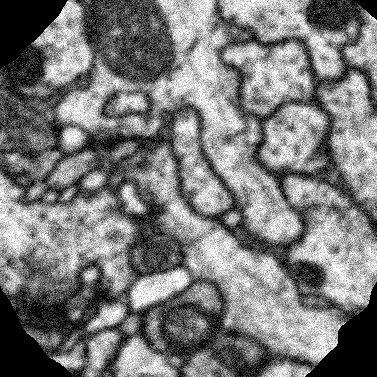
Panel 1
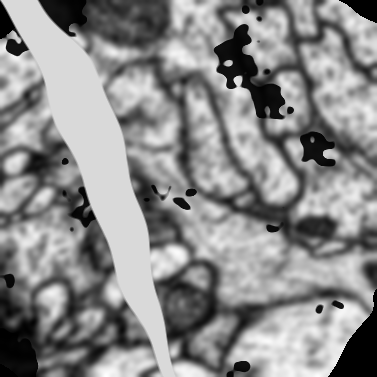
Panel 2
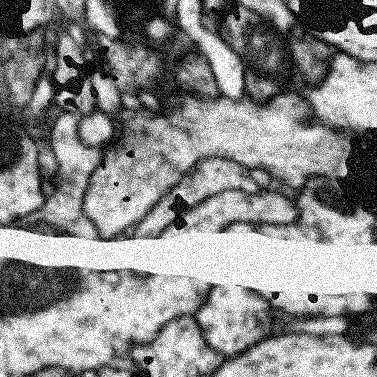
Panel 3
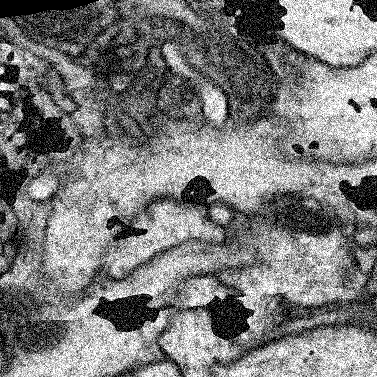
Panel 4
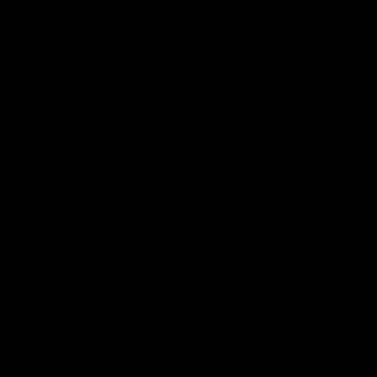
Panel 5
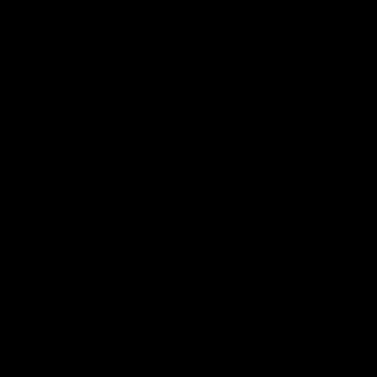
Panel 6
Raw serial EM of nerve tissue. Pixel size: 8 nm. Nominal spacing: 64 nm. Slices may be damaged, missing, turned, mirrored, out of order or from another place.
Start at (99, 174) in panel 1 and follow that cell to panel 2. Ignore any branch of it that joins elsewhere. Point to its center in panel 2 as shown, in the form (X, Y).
(40, 203)

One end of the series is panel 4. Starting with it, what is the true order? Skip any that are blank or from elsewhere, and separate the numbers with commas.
4, 3, 2, 1

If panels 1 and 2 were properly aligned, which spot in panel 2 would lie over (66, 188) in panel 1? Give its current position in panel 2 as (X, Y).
(19, 206)

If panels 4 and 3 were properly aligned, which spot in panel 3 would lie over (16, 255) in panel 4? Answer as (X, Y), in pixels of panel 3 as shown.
(50, 197)

